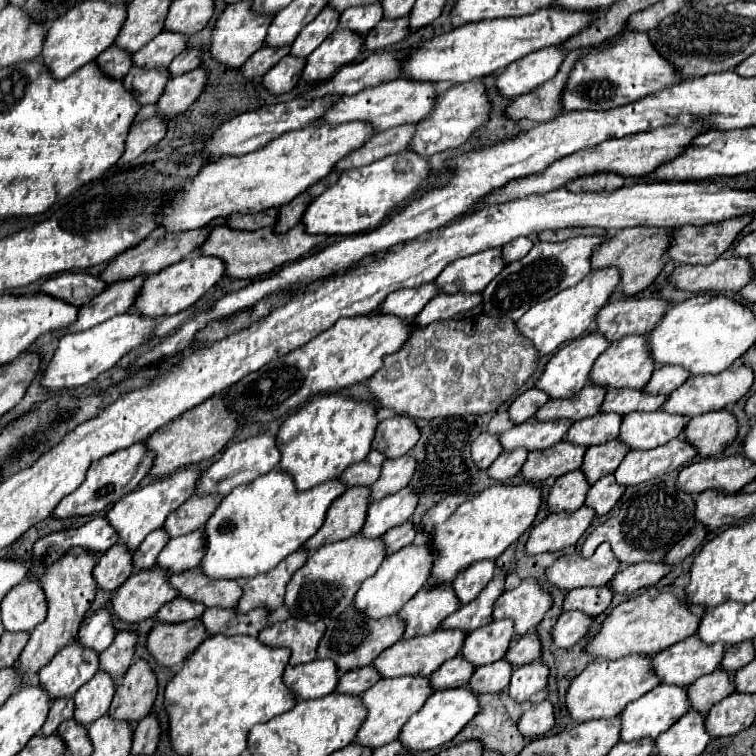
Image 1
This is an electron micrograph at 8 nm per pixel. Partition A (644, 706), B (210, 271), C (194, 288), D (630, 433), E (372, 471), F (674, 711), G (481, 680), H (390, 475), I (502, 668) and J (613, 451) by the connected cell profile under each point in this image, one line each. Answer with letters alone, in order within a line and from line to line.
A F
B C
D
E
G I
H
J

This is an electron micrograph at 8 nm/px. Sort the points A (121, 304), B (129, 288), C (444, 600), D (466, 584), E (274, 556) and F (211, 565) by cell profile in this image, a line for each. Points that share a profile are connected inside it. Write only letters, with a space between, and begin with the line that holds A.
A B
C
D
E F

